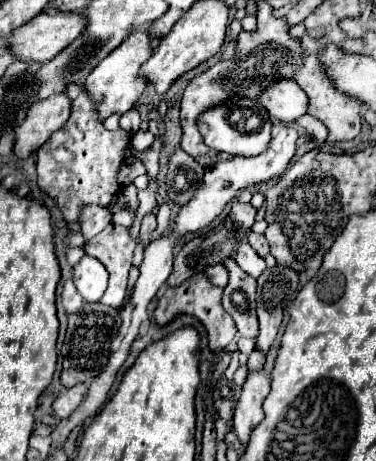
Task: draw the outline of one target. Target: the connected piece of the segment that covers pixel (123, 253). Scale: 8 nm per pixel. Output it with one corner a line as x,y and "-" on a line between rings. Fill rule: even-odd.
109,224
101,234
85,242
85,252
97,258
109,272
109,286
101,298
103,304
121,308
127,296
127,278
133,266
135,240
129,234
129,228

